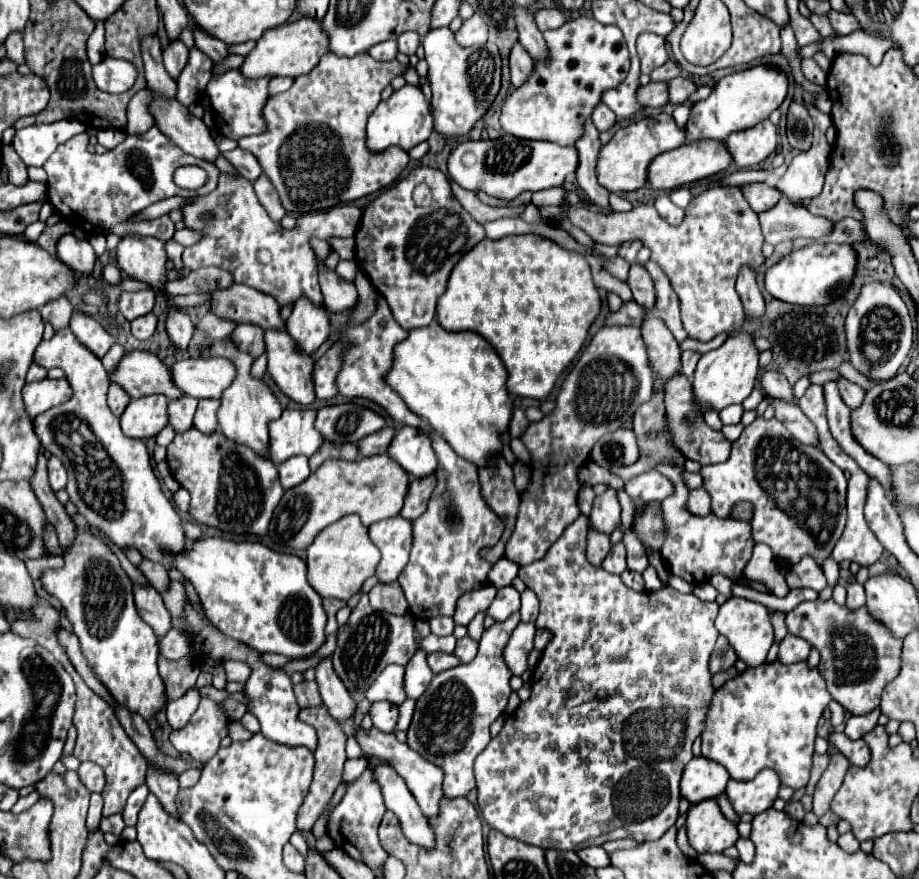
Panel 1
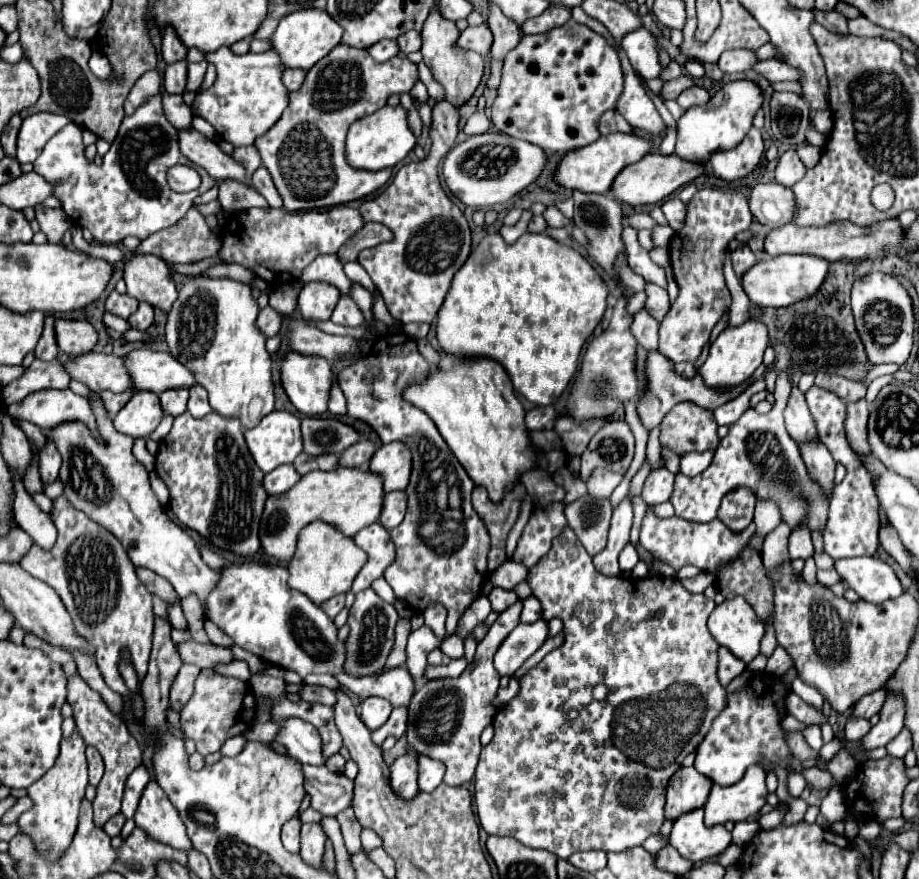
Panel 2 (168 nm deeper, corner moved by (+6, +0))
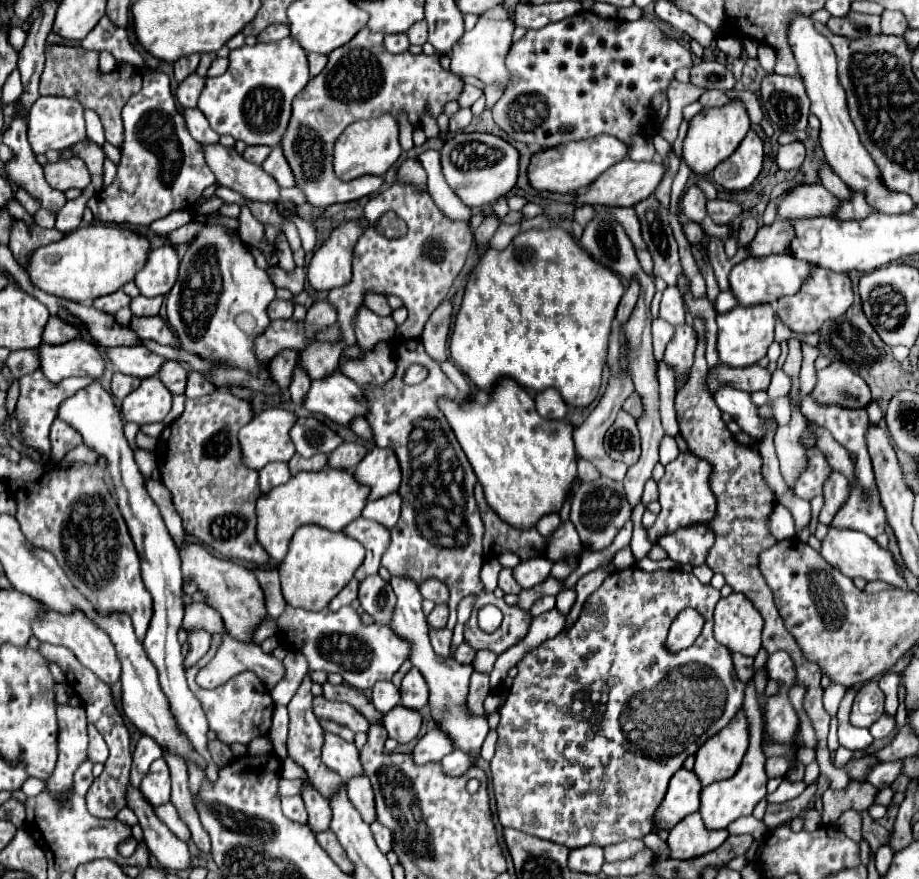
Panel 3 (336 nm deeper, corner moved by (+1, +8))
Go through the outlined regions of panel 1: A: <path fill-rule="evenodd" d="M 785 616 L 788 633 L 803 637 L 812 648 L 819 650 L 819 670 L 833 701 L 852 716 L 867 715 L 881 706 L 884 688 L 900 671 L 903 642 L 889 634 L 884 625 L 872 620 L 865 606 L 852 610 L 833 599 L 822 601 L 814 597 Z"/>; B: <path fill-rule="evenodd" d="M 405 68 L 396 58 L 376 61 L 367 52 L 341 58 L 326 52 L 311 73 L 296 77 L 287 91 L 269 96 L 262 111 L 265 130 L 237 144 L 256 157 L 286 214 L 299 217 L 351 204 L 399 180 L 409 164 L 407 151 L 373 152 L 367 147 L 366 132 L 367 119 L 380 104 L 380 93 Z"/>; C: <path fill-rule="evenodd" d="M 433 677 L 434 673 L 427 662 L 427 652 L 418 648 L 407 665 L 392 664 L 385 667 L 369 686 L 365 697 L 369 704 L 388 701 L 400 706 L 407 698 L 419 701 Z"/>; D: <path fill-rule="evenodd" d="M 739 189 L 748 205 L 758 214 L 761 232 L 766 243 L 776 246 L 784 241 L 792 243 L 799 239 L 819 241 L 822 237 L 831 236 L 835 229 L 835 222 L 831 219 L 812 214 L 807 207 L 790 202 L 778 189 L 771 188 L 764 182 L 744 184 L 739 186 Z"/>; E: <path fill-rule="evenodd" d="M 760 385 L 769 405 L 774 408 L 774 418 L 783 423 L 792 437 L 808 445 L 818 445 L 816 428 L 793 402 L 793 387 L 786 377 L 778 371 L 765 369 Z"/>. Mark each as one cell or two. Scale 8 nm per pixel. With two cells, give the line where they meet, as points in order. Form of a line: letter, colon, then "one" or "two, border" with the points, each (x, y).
A: one
B: one
C: two, border (405, 666), (403, 693), (407, 697)
D: two, border (783, 196), (774, 205), (762, 210), (758, 214)
E: two, border (765, 394), (781, 397), (792, 402)

